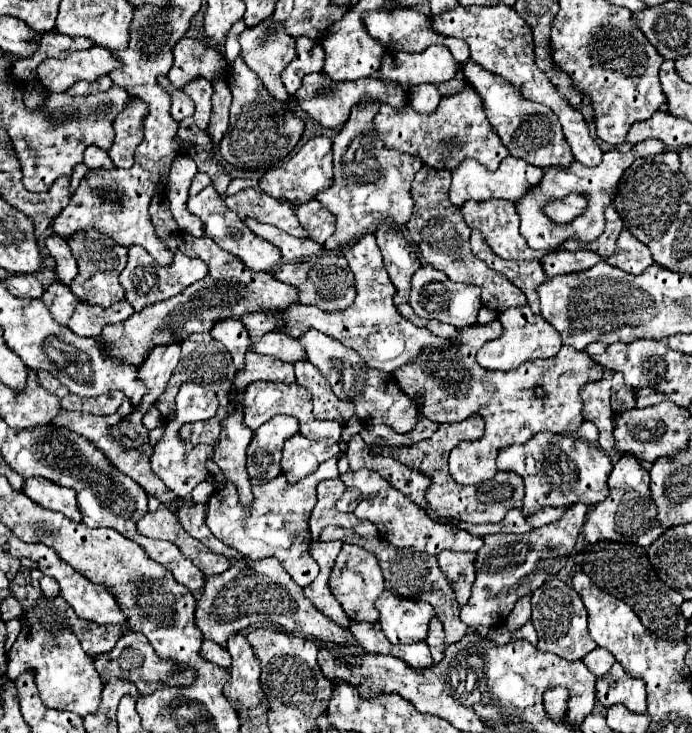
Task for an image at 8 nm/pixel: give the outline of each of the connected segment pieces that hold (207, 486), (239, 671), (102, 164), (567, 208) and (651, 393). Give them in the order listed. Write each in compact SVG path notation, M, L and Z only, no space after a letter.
M203 481L203 483L199 483L199 485L193 489L191 499L193 499L195 503L207 503L207 501L211 499L211 493L215 493L215 491L213 491L213 485L211 485L209 481Z
M235 633L231 641L227 641L227 651L233 657L231 663L231 679L223 687L223 695L235 707L249 707L253 709L263 699L263 689L259 683L261 665L251 649L247 637L243 633Z
M89 147L85 151L85 161L83 161L89 169L115 169L111 157L101 151L101 149L95 149L95 147Z
M571 193L559 201L549 201L543 211L551 221L555 221L557 225L563 225L579 217L579 213L583 213L585 209L587 209L587 195Z
M639 389L637 391L637 405L639 407L649 407L665 401L663 393L655 393L655 389Z

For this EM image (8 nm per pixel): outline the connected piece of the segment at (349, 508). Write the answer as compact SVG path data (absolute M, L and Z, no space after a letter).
M346 490L336 502L336 508L343 513L352 513L358 505L358 497L357 492Z

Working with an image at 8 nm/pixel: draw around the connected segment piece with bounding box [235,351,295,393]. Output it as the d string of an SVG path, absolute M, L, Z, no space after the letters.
M247 351L245 367L237 371L235 391L243 393L243 387L255 381L279 381L279 383L295 383L295 373L291 363L283 363L269 355L259 355L255 351Z

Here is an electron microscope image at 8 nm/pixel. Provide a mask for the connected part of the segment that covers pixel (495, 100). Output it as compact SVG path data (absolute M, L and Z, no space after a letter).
M485 71L485 81L469 81L469 83L481 95L483 107L485 107L485 113L487 113L491 125L495 127L497 135L501 137L503 145L509 149L509 153L513 157L521 157L541 169L567 167L575 161L571 155L571 149L563 137L559 121L547 105L527 101L509 81L505 81L503 77L495 75L495 73L489 73L489 71Z

